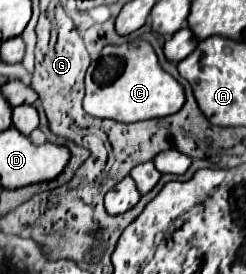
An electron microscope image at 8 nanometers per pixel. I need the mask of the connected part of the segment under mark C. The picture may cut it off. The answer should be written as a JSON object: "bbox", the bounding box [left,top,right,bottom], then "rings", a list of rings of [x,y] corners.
{"bbox":[83,39,185,123],"rings":[[[135,39],[125,45],[107,45],[99,59],[91,63],[85,75],[83,109],[91,117],[113,119],[119,123],[135,123],[153,117],[167,117],[177,113],[185,103],[183,87],[161,69],[153,47]]]}

